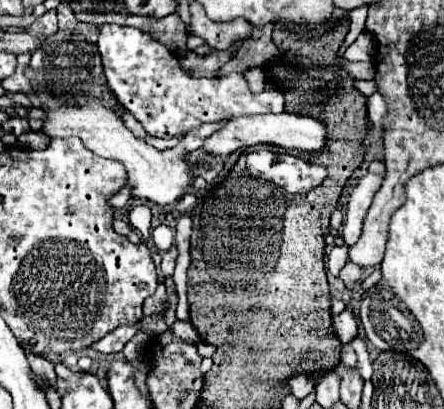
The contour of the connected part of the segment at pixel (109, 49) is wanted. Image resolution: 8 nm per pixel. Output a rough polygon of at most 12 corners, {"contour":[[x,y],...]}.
{"contour":[[102,25],[110,91],[152,137],[284,111],[242,73],[196,79],[136,27]]}

